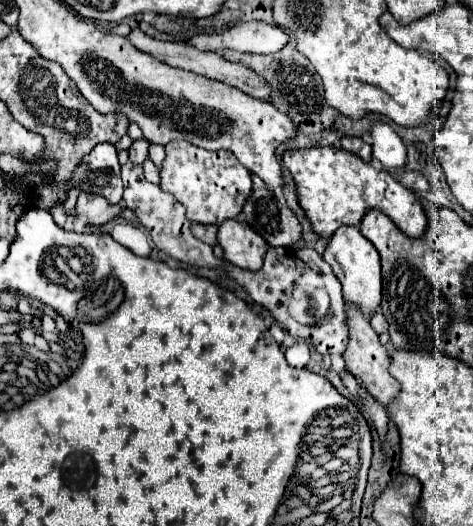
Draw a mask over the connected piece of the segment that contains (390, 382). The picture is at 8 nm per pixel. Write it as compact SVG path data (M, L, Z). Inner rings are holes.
M345 303L345 325L349 329L349 343L347 343L347 349L343 353L343 359L347 363L347 371L351 375L355 375L355 379L371 393L373 399L377 399L383 405L391 403L395 399L395 395L399 393L399 383L387 371L387 367L389 367L387 347L381 345L381 341L379 341L377 333L373 331L373 327L361 315L361 309L353 307L353 303Z

